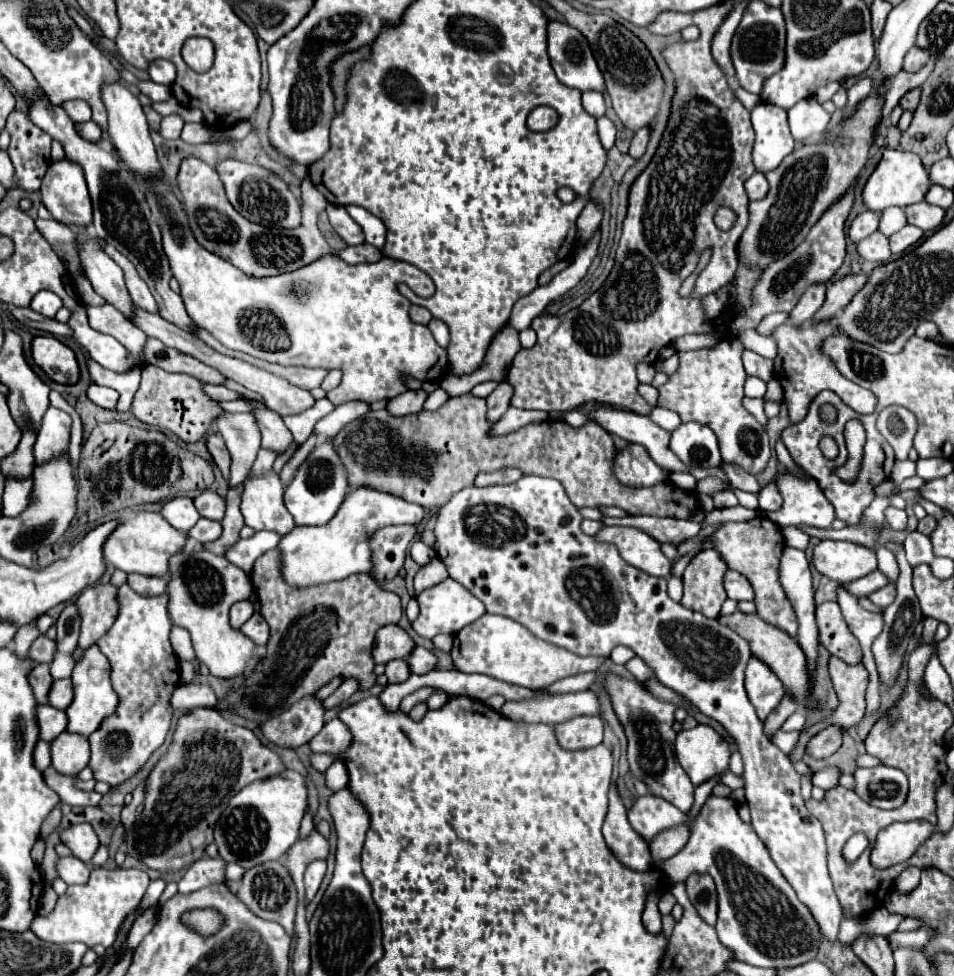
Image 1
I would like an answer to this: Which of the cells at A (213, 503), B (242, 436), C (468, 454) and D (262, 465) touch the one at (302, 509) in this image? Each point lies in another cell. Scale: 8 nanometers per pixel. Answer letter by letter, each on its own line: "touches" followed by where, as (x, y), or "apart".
A: apart
B: apart
C: touches (342, 462)
D: apart

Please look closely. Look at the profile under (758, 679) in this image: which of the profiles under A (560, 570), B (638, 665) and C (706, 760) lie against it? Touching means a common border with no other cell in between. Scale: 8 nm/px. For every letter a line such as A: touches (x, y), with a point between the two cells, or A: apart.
A: touches (746, 692)
B: apart
C: apart

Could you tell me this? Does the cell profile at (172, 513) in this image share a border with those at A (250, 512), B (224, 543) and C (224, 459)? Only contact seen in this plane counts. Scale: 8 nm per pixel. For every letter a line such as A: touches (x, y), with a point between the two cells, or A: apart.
A: apart
B: apart
C: apart

